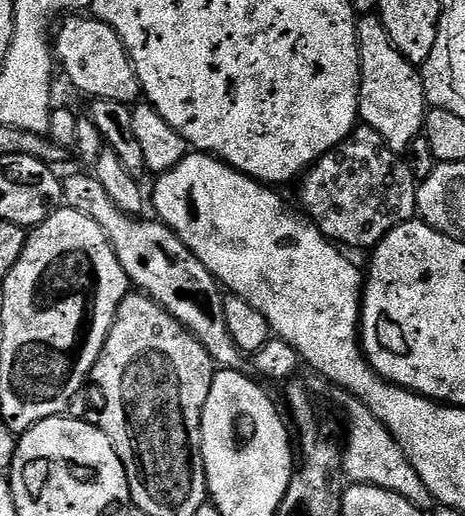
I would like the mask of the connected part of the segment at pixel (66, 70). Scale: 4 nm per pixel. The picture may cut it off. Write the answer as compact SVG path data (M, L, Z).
M66 17L61 20L52 47L56 52L60 71L70 78L70 83L78 91L90 95L91 100L107 99L127 105L134 105L143 98L142 83L130 60L130 54L120 41L117 33L98 17Z

